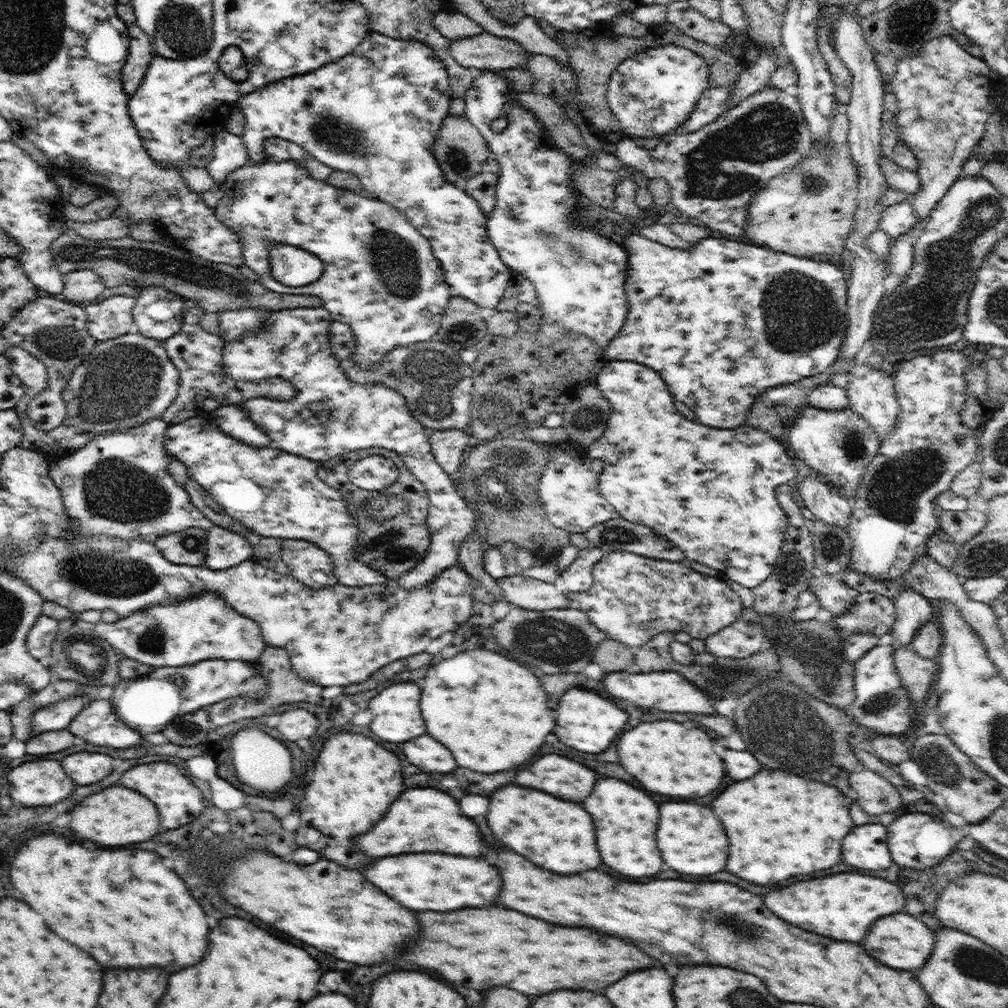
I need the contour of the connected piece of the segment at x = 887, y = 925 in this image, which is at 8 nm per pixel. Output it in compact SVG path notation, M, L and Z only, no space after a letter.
M898 912L898 914L876 920L872 924L868 936L862 940L862 946L866 948L866 952L870 956L874 956L876 960L880 960L882 964L886 964L890 968L914 970L914 968L924 966L924 962L928 960L928 956L934 948L934 940L936 940L934 932L930 928L926 928L924 922L920 922L918 918L914 918L906 912Z

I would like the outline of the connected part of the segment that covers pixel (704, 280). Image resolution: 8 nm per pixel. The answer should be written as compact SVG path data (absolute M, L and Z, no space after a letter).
M634 230L632 236L626 238L624 247L628 251L628 271L626 271L627 279L625 280L624 294L626 294L629 311L622 330L605 349L605 355L609 358L609 361L631 361L648 366L652 371L655 371L664 379L675 400L686 404L696 414L696 420L702 426L732 429L744 425L756 397L767 390L768 387L798 382L808 377L820 375L827 370L832 370L832 364L835 364L835 360L840 354L849 325L848 317L846 317L847 281L842 273L848 267L838 262L832 264L829 260L816 262L810 257L786 254L786 252L736 242L736 240L724 240L716 234L713 234L710 238L704 238L696 245L692 245L690 250L682 250L682 248L670 248L664 246L664 244L648 240Z

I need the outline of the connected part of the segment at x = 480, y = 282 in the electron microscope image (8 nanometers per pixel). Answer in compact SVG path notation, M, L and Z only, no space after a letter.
M371 31L362 39L362 42L350 54L343 56L340 60L335 60L325 64L324 66L307 72L301 75L289 76L276 82L266 83L262 88L256 89L254 92L249 92L246 96L241 96L236 102L238 107L244 115L245 125L244 132L241 136L247 148L247 155L254 164L260 164L265 161L264 141L267 138L279 138L290 140L299 144L306 152L309 152L316 160L322 164L333 168L334 171L340 170L342 172L353 172L363 186L363 193L370 194L378 200L383 200L393 206L398 212L401 212L410 221L413 228L424 236L430 247L432 248L434 257L440 262L444 270L445 281L449 284L451 289L456 291L456 294L468 299L478 305L480 308L485 307L489 309L498 309L502 296L506 291L508 283L511 282L511 277L514 275L510 269L504 265L500 260L498 251L488 239L486 230L487 216L482 212L477 200L474 200L464 188L457 187L455 184L448 182L439 162L434 156L434 145L437 139L442 121L449 113L449 106L452 102L453 96L450 92L449 78L445 64L436 56L433 48L430 48L426 43L419 40L402 40L395 39L390 36L384 36L378 32Z

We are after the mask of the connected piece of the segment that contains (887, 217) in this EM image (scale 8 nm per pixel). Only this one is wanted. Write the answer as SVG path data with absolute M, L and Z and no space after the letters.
M906 199L883 209L878 229L896 239L908 233L918 221L915 206Z

